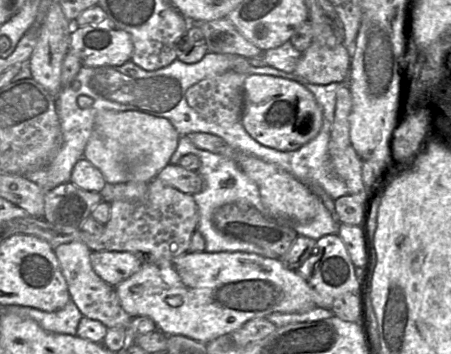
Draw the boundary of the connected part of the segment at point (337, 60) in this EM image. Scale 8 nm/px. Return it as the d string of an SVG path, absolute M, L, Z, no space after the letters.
M317 40L301 53L294 74L316 85L333 82L346 83L349 76L351 56L344 44L329 47Z

